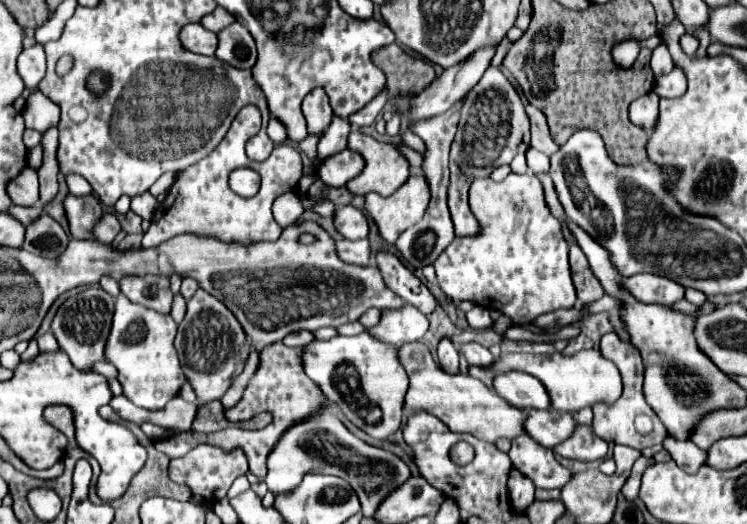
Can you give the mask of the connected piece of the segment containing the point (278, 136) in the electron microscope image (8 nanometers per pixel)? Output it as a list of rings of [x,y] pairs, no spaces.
[[[269,118],[269,126],[267,126],[267,134],[275,144],[283,144],[287,140],[287,128],[283,126],[283,122],[279,122],[277,118]]]

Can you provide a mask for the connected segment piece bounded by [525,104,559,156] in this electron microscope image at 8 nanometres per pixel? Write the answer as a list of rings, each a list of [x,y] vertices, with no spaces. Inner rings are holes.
[[[531,104],[525,106],[525,112],[531,120],[531,146],[537,148],[539,152],[545,152],[547,156],[555,154],[559,148],[553,144],[553,140],[549,136],[549,126],[547,126],[545,114],[541,110],[535,110]]]

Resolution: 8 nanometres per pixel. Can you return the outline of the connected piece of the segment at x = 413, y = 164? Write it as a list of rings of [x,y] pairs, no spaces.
[[[403,144],[398,145],[398,149],[400,150],[400,153],[406,157],[410,164],[410,173],[415,175],[422,174],[422,156],[417,151],[411,149],[410,147],[407,147]]]

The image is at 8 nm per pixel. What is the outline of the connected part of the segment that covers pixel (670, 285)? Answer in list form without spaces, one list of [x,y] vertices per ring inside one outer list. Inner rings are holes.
[[[635,274],[631,278],[621,278],[621,284],[637,296],[639,302],[657,302],[673,306],[683,298],[685,288],[669,278],[657,274]]]

